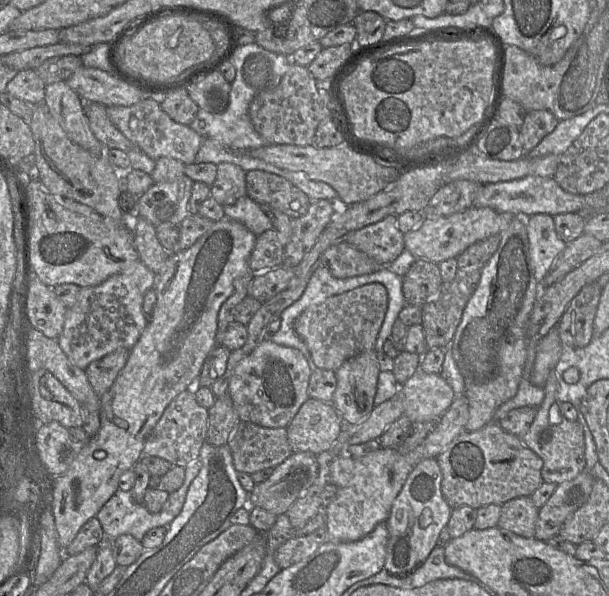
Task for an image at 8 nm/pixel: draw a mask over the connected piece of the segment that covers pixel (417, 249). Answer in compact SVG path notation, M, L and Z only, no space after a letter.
M475 206L445 217L425 217L419 226L404 234L404 249L408 250L416 259L424 259L438 264L447 259L456 258L478 241L502 233L515 217L516 215L509 212Z

